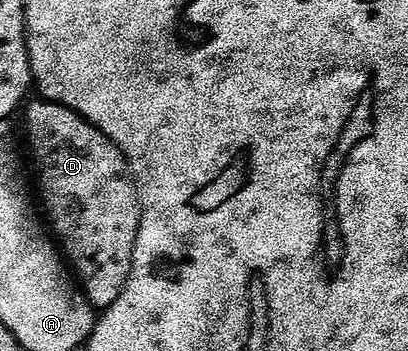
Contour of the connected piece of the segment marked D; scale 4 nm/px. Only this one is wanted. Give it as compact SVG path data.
M31 101L25 107L26 138L30 141L34 162L38 165L38 186L42 189L42 202L46 205L46 214L50 217L51 224L54 225L53 233L64 251L65 261L72 267L82 293L95 311L101 312L116 304L120 292L124 292L128 284L134 245L142 219L142 203L128 163L113 140L104 137L75 110L61 106L58 102L37 101Z

